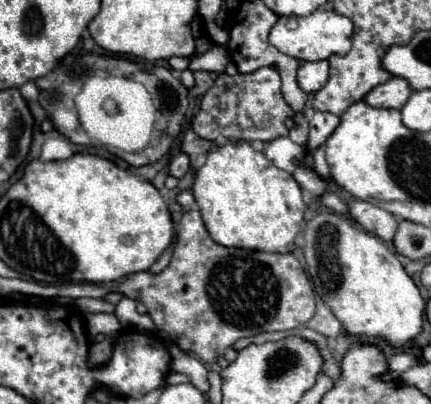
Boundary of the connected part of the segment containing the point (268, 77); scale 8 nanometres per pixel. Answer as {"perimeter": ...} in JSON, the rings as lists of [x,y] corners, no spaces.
{"perimeter":[[[262,67],[250,75],[238,73],[236,77],[230,77],[222,73],[214,87],[204,95],[200,103],[198,115],[192,119],[192,129],[202,139],[214,141],[218,135],[226,135],[230,139],[238,141],[270,141],[278,135],[288,135],[288,129],[284,121],[292,117],[294,111],[288,107],[280,93],[280,75],[272,67]]]}

